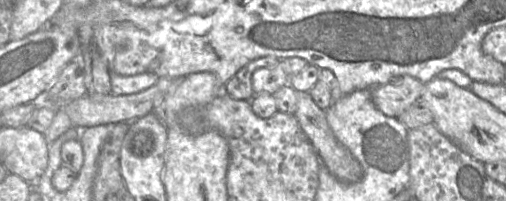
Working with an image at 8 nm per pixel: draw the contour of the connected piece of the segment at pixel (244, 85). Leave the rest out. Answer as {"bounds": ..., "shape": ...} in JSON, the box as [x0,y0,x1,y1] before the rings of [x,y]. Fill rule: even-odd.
{"bounds":[223,56,279,101],"shape":[[[273,56],[254,59],[228,80],[223,91],[234,99],[250,101],[255,96],[252,85],[253,73],[260,68],[273,68],[279,61]]]}

